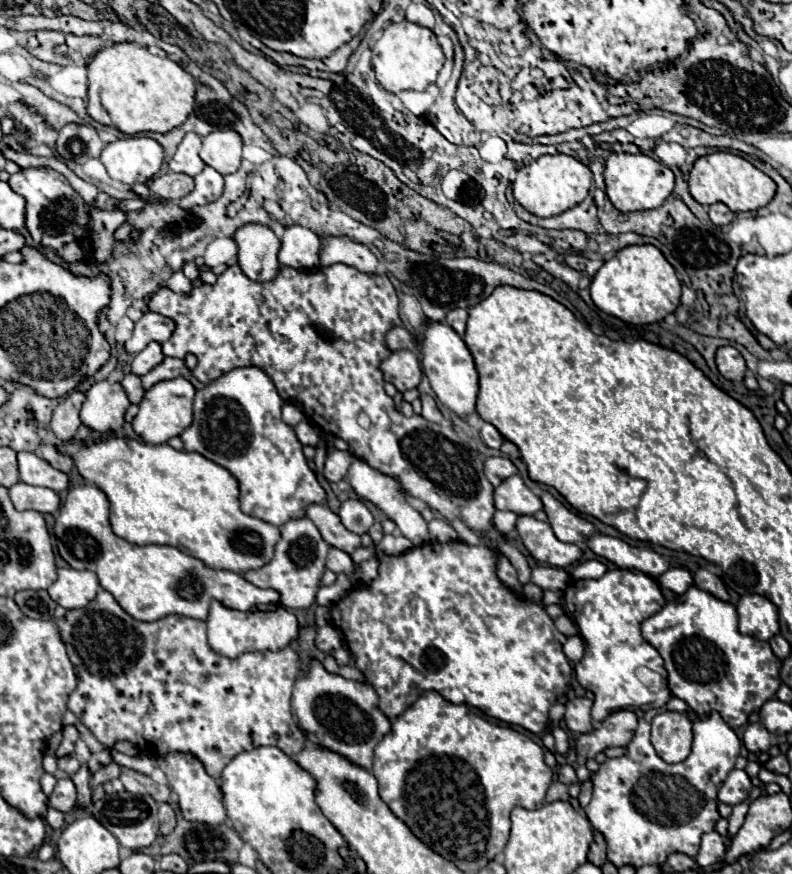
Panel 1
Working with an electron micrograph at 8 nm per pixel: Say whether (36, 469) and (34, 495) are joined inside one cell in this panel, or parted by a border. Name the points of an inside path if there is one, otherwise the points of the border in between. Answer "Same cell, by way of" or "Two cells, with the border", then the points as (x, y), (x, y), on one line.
Two cells, with the border (19, 481), (25, 482), (26, 484), (31, 484), (32, 486), (50, 488), (50, 490), (54, 490), (54, 492), (62, 494)

